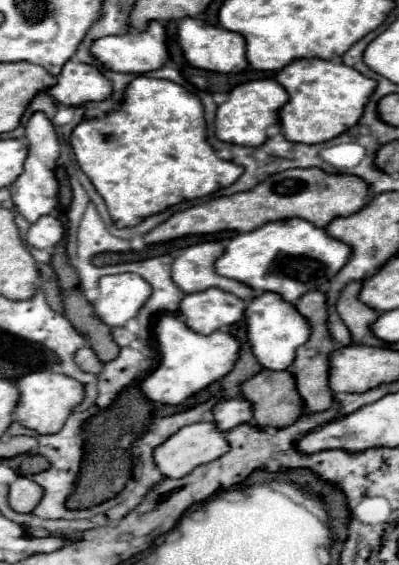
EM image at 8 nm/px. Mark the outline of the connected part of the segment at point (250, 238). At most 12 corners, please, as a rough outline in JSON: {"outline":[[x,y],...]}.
{"outline":[[305,219],[239,233],[221,277],[295,303],[351,247]]}

